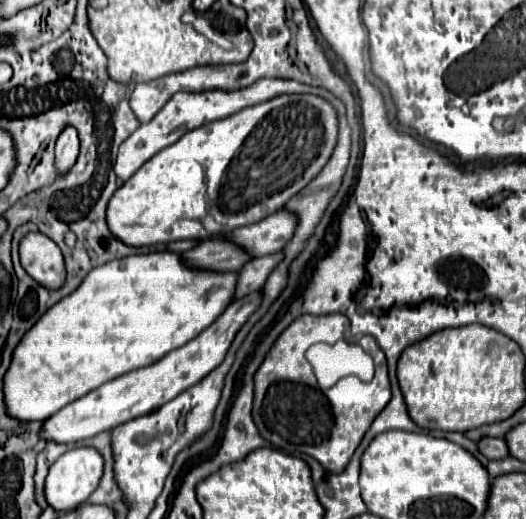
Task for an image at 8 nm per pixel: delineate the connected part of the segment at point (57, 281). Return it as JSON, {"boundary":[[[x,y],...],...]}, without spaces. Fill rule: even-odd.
{"boundary":[[[27,234],[19,246],[21,266],[25,272],[49,290],[65,284],[65,262],[59,246],[45,234]]]}

